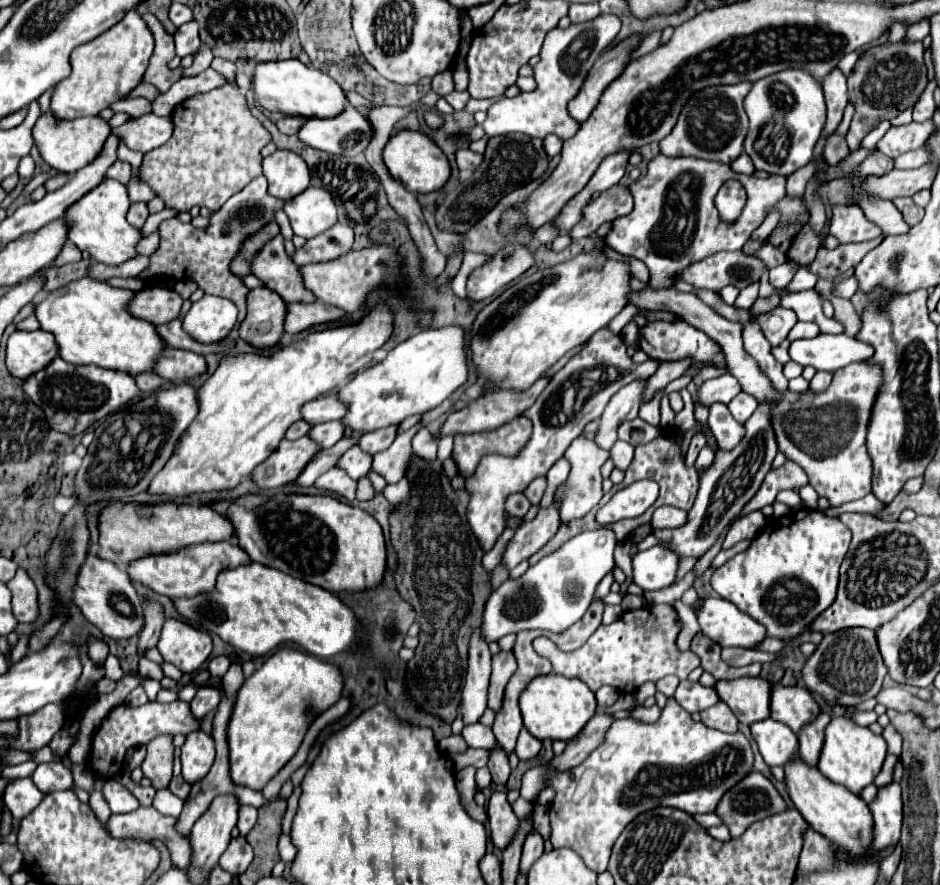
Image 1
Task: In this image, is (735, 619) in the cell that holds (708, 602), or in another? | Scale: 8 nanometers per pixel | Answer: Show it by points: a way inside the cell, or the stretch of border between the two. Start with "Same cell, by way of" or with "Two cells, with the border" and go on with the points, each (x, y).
Same cell, by way of (722, 611)

